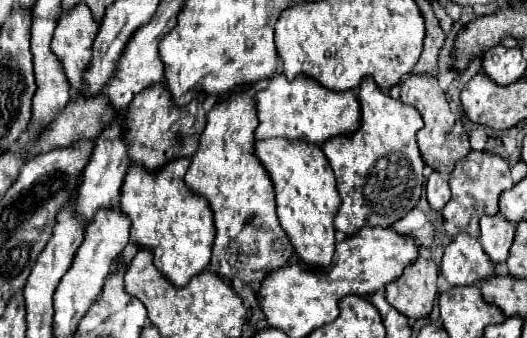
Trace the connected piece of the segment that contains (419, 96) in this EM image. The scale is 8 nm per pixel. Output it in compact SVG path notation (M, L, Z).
M412 73L412 75L408 75L402 81L402 95L400 95L400 99L406 105L414 105L420 111L422 119L424 119L424 127L416 135L424 163L430 165L438 173L452 173L454 165L458 161L466 159L466 155L470 153L470 143L468 143L468 135L464 133L464 127L462 127L460 119L450 109L448 97L440 89L436 77L424 75L424 73L418 73L418 75Z

